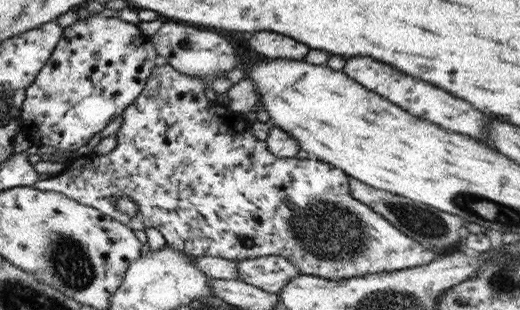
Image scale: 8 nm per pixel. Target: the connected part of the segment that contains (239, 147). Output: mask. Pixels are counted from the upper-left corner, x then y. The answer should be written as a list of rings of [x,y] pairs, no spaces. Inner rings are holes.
[[[168,63],[154,67],[148,75],[141,93],[120,114],[120,126],[118,126],[118,130],[113,134],[115,137],[115,147],[113,150],[102,155],[90,154],[88,156],[72,158],[66,162],[64,168],[59,173],[48,176],[46,179],[35,181],[32,187],[36,188],[36,190],[52,191],[66,195],[74,200],[74,202],[99,210],[100,213],[127,226],[131,231],[155,228],[162,234],[166,244],[170,245],[172,249],[184,251],[184,253],[193,257],[211,256],[237,263],[248,258],[276,255],[284,257],[286,261],[296,265],[298,273],[302,275],[314,275],[332,280],[374,273],[389,273],[393,270],[425,265],[434,259],[434,253],[432,253],[431,249],[424,248],[414,239],[398,232],[380,214],[370,210],[370,207],[366,206],[366,204],[358,202],[358,199],[352,198],[350,190],[348,190],[348,177],[342,170],[316,158],[280,158],[270,153],[266,148],[265,141],[258,140],[252,135],[250,132],[251,123],[244,114],[228,110],[227,106],[206,99],[204,95],[204,90],[206,89],[204,83],[206,82],[205,78],[178,72]],[[116,197],[128,197],[130,201],[134,202],[136,207],[138,207],[138,210],[134,212],[134,216],[126,216],[126,214],[114,210],[114,199]]]

